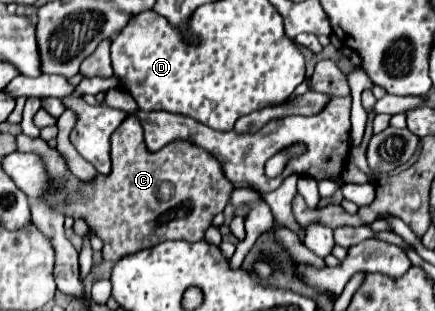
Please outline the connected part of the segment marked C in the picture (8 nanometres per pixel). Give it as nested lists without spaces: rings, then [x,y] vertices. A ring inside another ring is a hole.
[[[114,88],[106,92],[106,104],[124,110],[130,116],[110,136],[112,172],[108,176],[98,174],[92,184],[76,180],[58,150],[50,148],[42,138],[28,138],[24,134],[16,136],[20,152],[40,154],[48,172],[64,182],[64,190],[58,190],[46,202],[62,214],[84,218],[96,230],[98,238],[104,240],[102,258],[110,262],[144,248],[152,248],[164,240],[202,240],[204,232],[212,224],[212,218],[224,210],[230,192],[234,190],[218,160],[204,152],[204,148],[188,144],[188,140],[174,140],[172,144],[160,148],[160,152],[148,152],[142,125],[136,116],[132,116],[138,110],[132,96],[120,88]],[[168,182],[174,188],[170,198]]]

